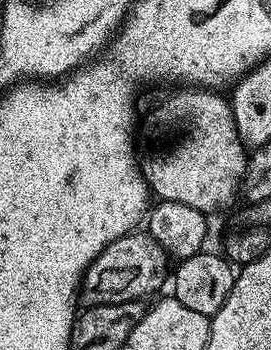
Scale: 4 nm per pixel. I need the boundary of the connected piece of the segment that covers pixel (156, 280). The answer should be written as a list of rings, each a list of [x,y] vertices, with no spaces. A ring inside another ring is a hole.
[[[135,231],[126,237],[116,239],[107,249],[91,263],[86,271],[85,278],[80,286],[80,297],[87,306],[103,305],[104,303],[124,303],[125,301],[141,301],[149,298],[149,293],[154,293],[162,284],[167,284],[168,269],[166,273],[168,254],[166,246],[146,231]]]

